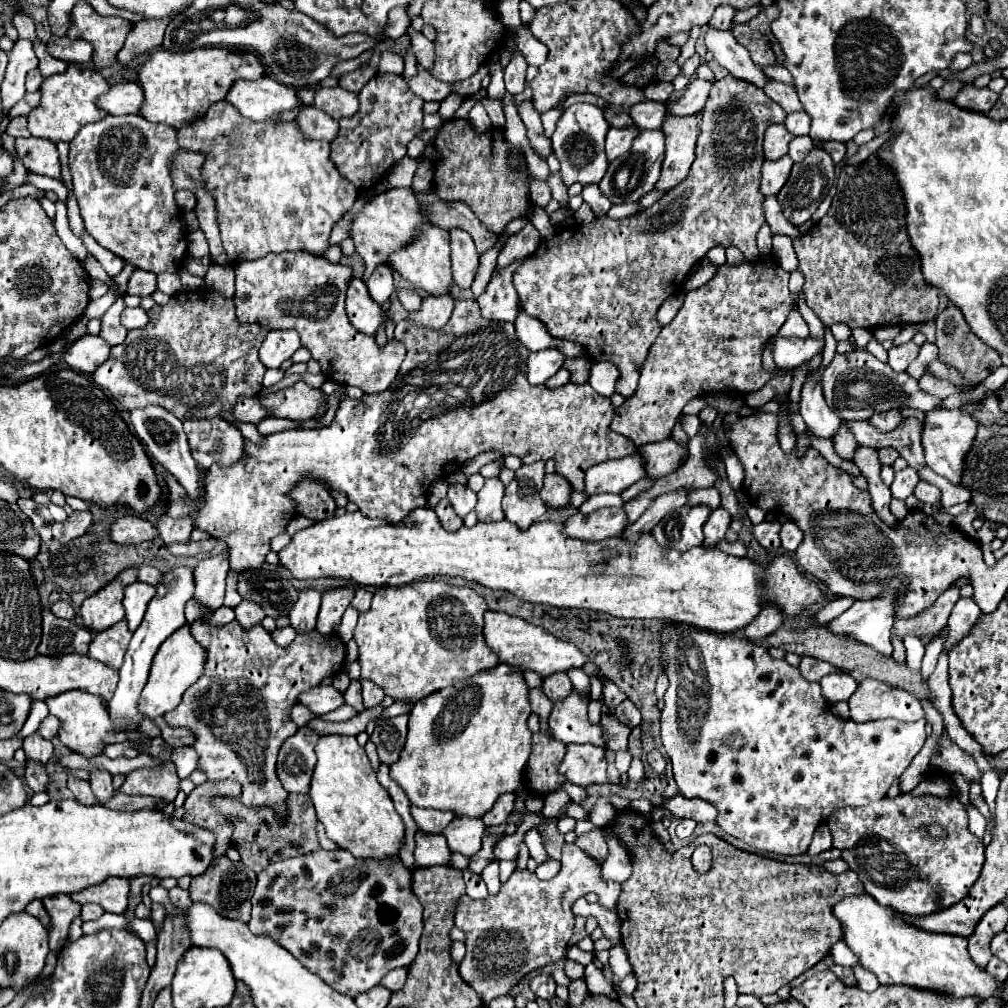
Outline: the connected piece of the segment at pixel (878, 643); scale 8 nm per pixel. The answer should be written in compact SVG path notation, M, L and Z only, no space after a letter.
M885 592L885 596L877 600L857 600L849 610L841 616L833 618L825 628L841 638L851 638L873 646L879 654L891 656L893 646L889 640L889 630L893 626L893 596Z

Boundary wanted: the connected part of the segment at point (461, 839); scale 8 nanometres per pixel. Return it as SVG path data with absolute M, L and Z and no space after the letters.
M465 816L455 818L445 828L445 838L451 848L451 852L461 852L465 856L473 856L481 848L481 838L485 834L487 826L483 820L469 820Z

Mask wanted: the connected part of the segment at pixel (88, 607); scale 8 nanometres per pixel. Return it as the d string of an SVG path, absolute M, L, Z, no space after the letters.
M127 568L113 582L109 582L89 598L85 598L79 608L85 628L89 628L91 632L101 632L113 626L115 622L123 620L125 610L121 608L121 588L135 580L137 580L137 570Z

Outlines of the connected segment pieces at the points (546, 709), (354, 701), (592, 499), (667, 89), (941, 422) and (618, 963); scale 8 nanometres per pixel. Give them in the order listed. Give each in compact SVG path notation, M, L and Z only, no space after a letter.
M541 688L529 690L529 701L532 712L540 718L540 732L548 730L547 718L553 708L553 703L545 696Z
M351 681L349 687L344 693L345 703L352 706L358 713L365 707L362 701L360 681Z
M597 494L590 496L579 508L584 514L589 514L602 507L622 507L624 504L619 494Z
M658 81L648 85L645 90L645 98L657 102L667 102L670 99L674 88L671 82Z
M931 410L931 412L927 412L925 422L923 422L923 432L921 432L927 466L935 474L957 484L957 480L961 478L961 460L965 458L969 444L973 444L975 432L977 432L977 422L969 414L963 414L961 410Z
M623 945L614 946L609 950L609 963L613 968L613 985L616 982L621 982L626 976L632 972L631 964L629 964L627 953Z

